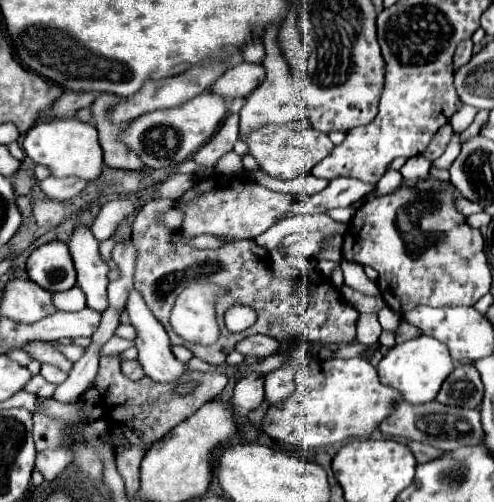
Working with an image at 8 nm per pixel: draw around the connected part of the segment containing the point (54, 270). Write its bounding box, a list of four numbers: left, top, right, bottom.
[26,241,76,293]

